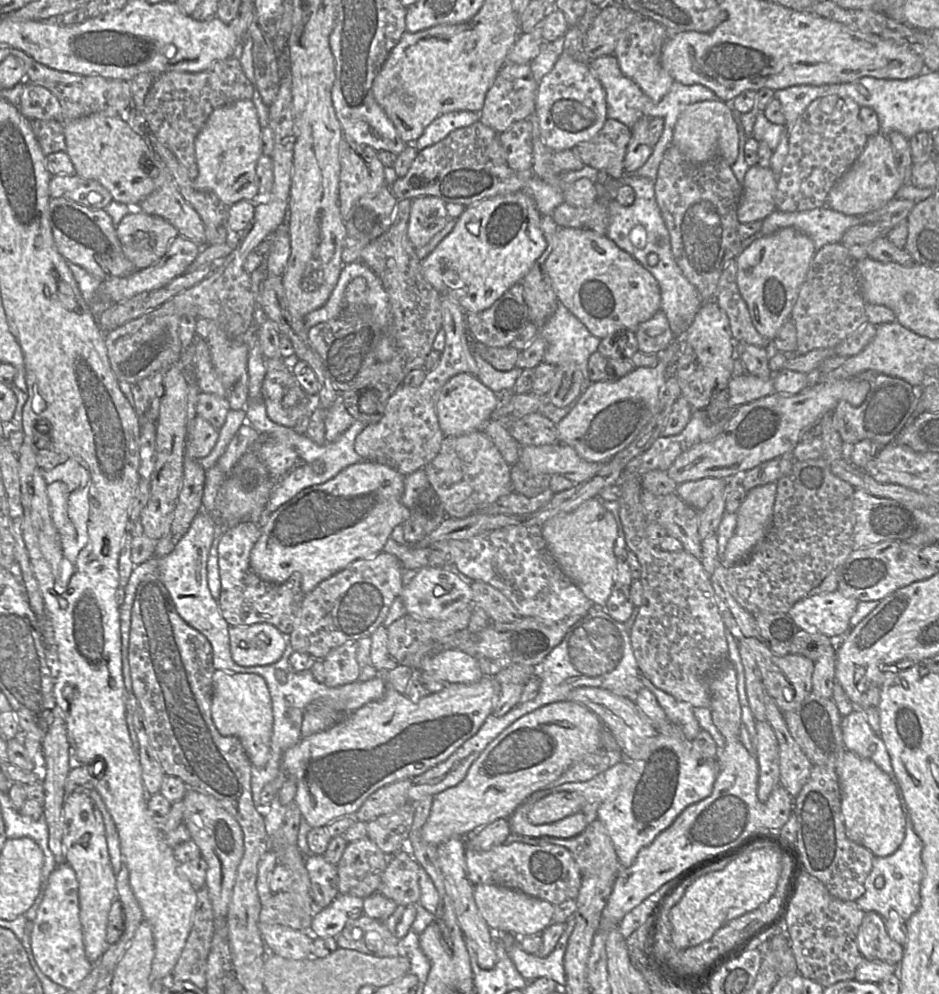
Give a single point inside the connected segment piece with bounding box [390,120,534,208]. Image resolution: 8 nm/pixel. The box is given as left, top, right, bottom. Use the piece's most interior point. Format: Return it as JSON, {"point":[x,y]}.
{"point":[468,166]}

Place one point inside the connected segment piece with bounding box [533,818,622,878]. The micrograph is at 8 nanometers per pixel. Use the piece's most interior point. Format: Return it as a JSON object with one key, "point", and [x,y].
{"point":[592,849]}

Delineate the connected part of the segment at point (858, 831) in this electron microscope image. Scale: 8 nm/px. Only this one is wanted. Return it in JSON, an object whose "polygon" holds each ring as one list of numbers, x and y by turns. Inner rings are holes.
{"polygon":[[846,750,835,766,840,787,841,814,848,839,865,847,874,856,893,854,905,837,906,819,895,784,870,759]]}

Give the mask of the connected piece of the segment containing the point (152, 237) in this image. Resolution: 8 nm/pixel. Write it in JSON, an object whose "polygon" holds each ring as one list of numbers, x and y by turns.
{"polygon":[[133,208,116,226,116,235,125,257,143,270,166,254,179,232,166,220]]}

